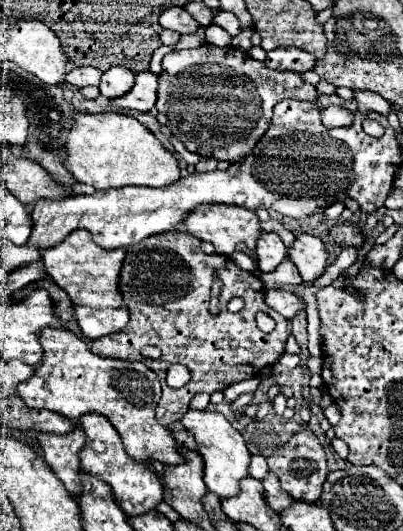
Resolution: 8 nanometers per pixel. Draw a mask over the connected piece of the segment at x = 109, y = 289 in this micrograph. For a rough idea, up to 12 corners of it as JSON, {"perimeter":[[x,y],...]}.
{"perimeter":[[75,230],[43,252],[89,340],[129,324],[125,250]]}

